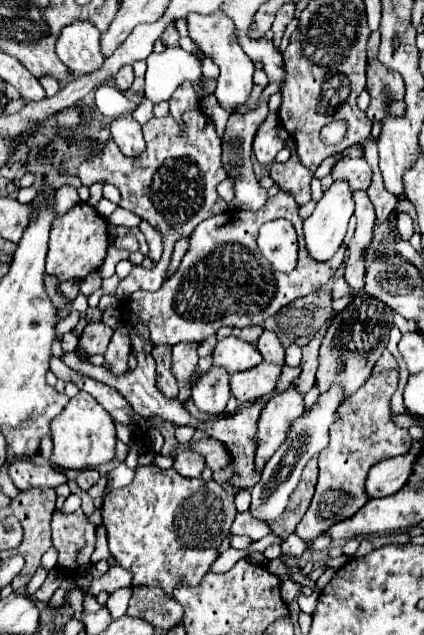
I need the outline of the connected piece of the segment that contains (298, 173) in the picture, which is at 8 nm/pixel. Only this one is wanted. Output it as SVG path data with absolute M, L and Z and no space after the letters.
M296 150L290 156L288 162L272 164L270 178L274 182L278 182L282 190L288 190L300 206L304 206L310 200L312 172L306 170L306 166L302 166L302 162L298 162L298 152Z

